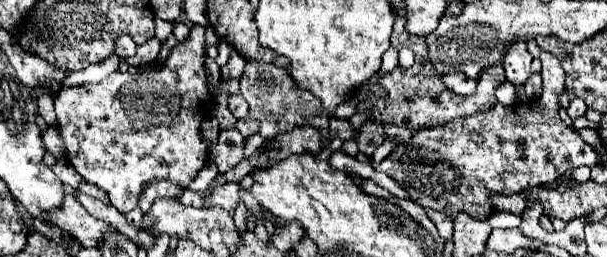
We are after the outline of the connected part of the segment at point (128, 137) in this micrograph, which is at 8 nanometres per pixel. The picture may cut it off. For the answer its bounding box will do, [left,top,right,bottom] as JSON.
[56,25,212,213]

